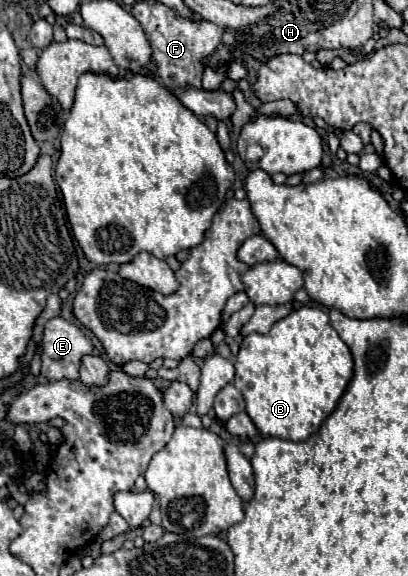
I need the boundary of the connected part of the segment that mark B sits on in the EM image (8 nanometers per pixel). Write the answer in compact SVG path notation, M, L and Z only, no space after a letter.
M300 307L276 321L266 335L244 337L236 357L234 385L246 399L246 413L266 437L306 441L344 397L354 375L348 345L332 329L326 311Z

